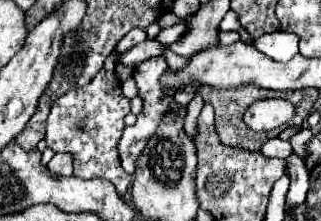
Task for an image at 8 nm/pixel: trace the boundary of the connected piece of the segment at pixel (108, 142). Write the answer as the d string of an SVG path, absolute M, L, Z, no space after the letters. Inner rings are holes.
M116 50L106 58L104 68L88 82L88 86L74 88L68 94L60 96L50 110L46 124L46 144L54 152L70 152L74 154L74 176L76 178L104 178L116 186L120 196L126 194L128 184L132 180L130 174L120 166L118 140L124 130L124 116L130 112L130 100L122 96L120 82L114 78Z

